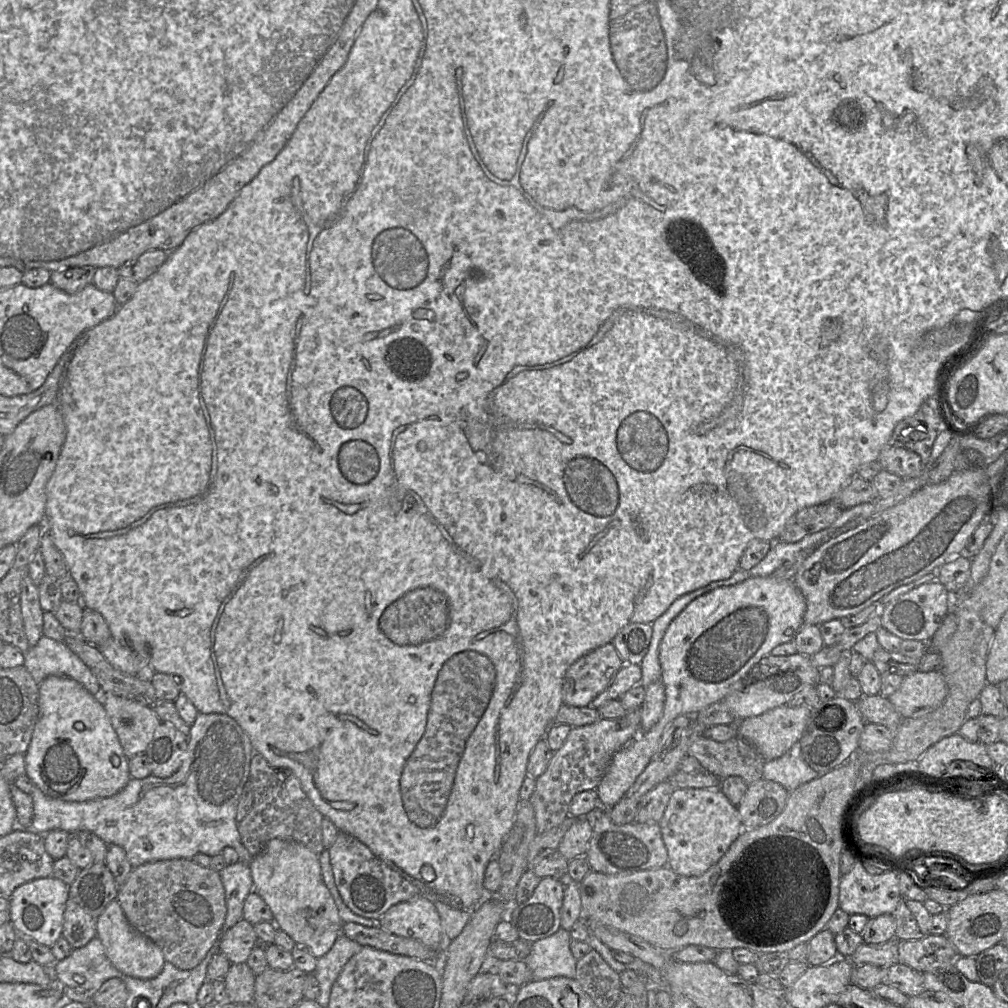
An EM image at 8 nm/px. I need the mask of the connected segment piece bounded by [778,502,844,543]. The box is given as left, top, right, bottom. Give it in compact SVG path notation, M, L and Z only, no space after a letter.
M835 502L804 508L790 518L778 541L794 543L802 540L807 535L824 530L834 523L843 510Z

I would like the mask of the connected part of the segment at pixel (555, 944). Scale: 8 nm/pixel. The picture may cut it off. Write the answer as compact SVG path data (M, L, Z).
M560 927L554 934L532 943L530 954L524 960L531 970L532 980L575 979L577 960L570 949L571 940L569 931Z

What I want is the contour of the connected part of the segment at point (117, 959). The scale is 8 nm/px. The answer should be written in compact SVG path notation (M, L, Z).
M117 898L111 901L97 918L96 931L97 938L102 942L111 964L123 974L148 980L161 973L165 963L161 949L129 924Z

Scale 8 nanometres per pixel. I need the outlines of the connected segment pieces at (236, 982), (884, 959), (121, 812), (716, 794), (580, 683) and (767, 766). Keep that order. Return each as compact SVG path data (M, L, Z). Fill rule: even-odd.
M247 963L231 964L224 983L227 1002L250 1003L254 999L256 975Z
M893 938L878 944L863 942L850 957L843 958L849 959L854 966L861 964L890 966L899 962L899 941L901 940Z
M199 713L189 727L188 748L178 771L169 778L158 778L152 774L144 779L130 778L117 794L85 802L67 802L46 796L37 786L31 792L33 818L26 829L41 835L51 830L64 830L71 835L87 830L106 844L115 844L125 850L133 868L145 863L170 859L192 859L198 853L213 857L225 847L233 848L239 862L250 864L252 856L241 842L236 813L238 801L249 778L250 762L254 749L249 737L238 723L225 714Z
M719 787L675 789L658 824L667 849L667 866L685 877L705 873L719 861L743 830L737 807Z
M613 643L598 647L576 660L566 671L562 694L565 705L575 707L591 706L591 702L612 682L624 665Z
M799 741L781 757L765 761L762 773L762 778L781 784L789 793L818 776L803 759Z

